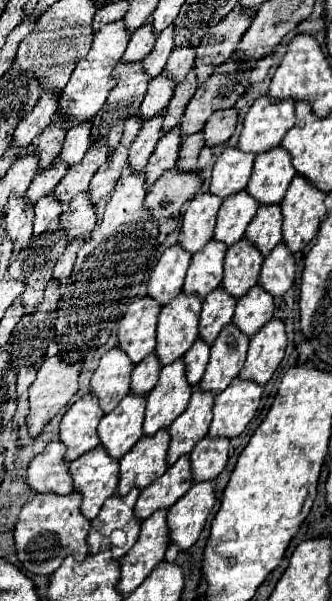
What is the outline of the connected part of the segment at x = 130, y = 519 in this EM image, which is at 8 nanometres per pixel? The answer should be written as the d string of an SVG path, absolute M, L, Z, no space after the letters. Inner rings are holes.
M134 487L124 497L112 495L110 499L106 499L106 503L102 505L98 517L92 521L92 529L88 533L90 555L100 553L106 547L110 547L114 557L120 559L136 543L138 533L140 533L140 519L134 513L134 505L138 501L138 495L140 495L140 489ZM114 529L122 529L126 533L126 537L128 537L128 541L126 541L126 545L122 549L114 549L110 545L110 533Z

